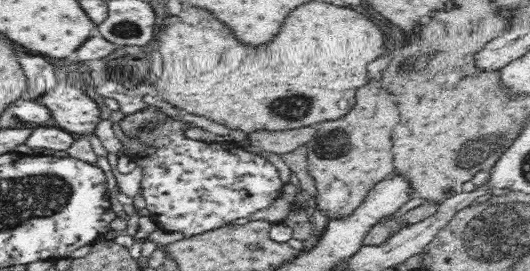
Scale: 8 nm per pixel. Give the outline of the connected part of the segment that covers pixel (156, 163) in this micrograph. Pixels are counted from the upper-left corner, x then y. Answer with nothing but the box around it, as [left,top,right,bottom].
[119,105,284,238]

